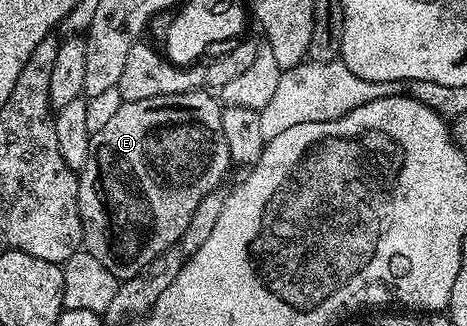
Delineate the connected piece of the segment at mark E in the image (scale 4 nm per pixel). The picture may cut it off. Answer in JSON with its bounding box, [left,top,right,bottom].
[77,89,231,280]

